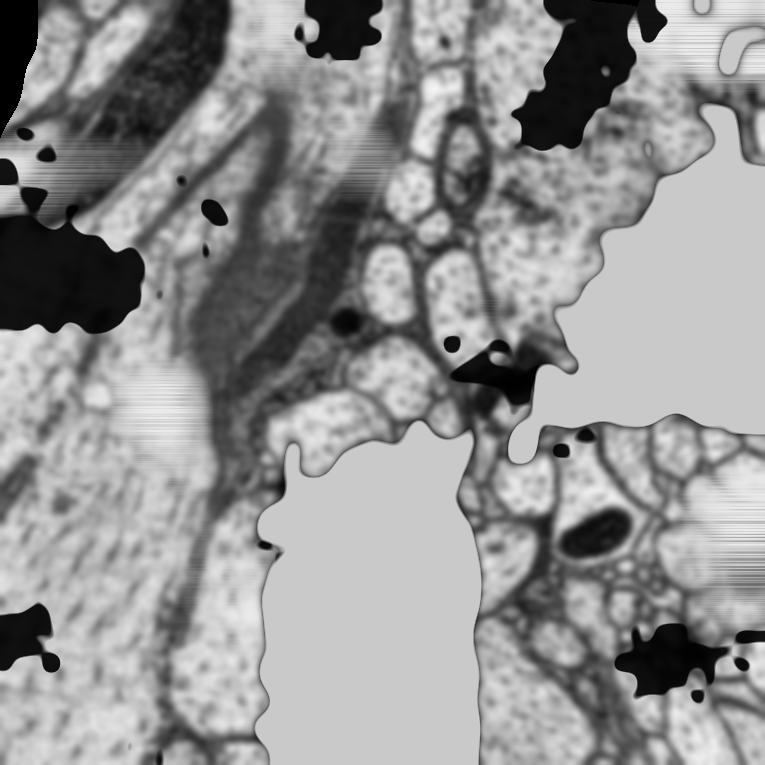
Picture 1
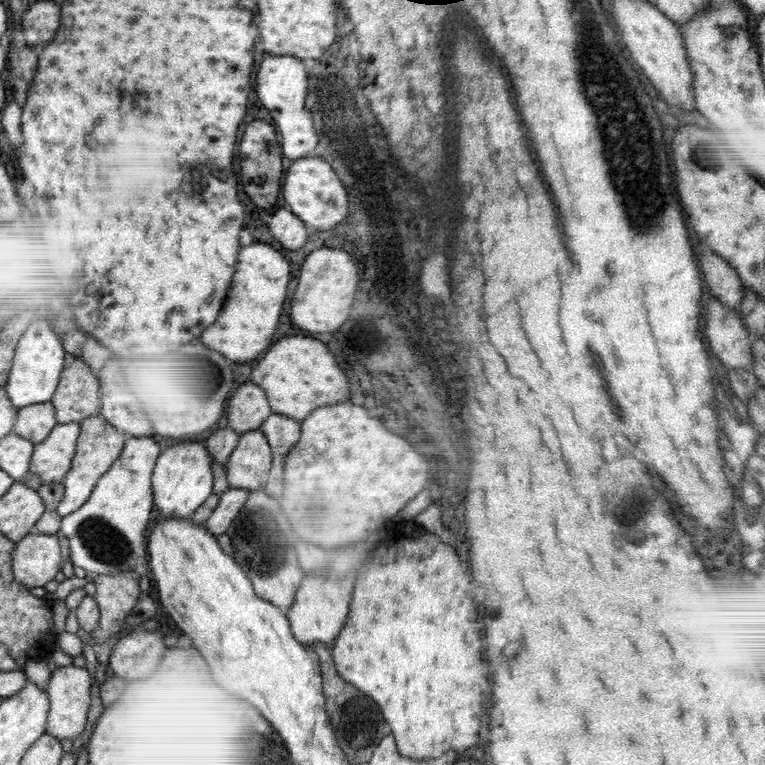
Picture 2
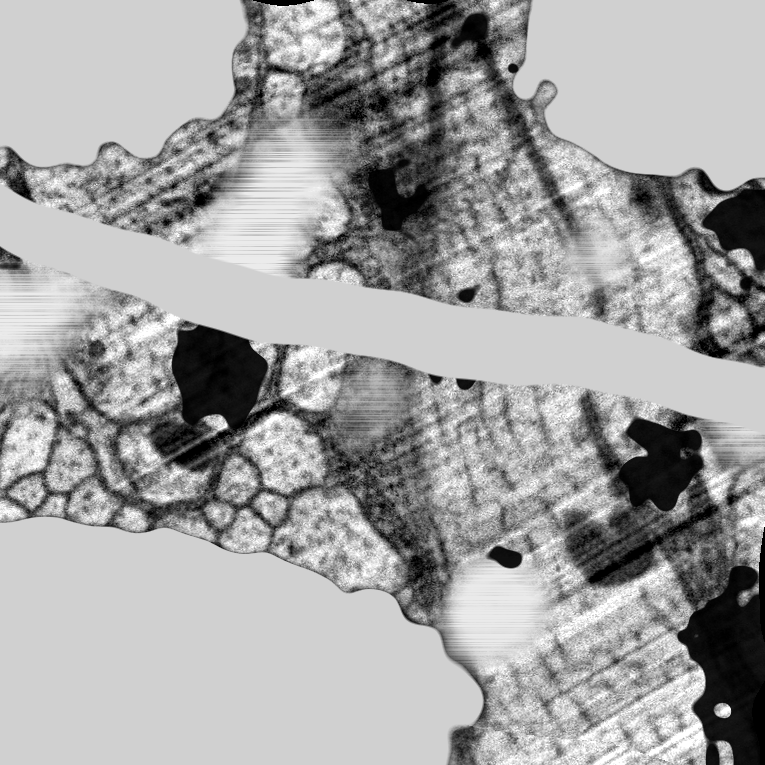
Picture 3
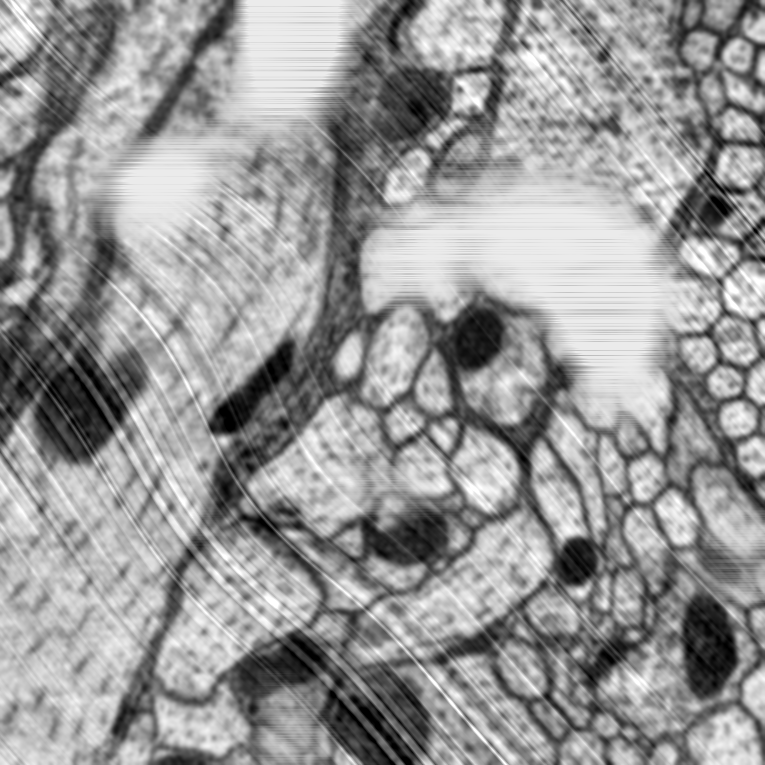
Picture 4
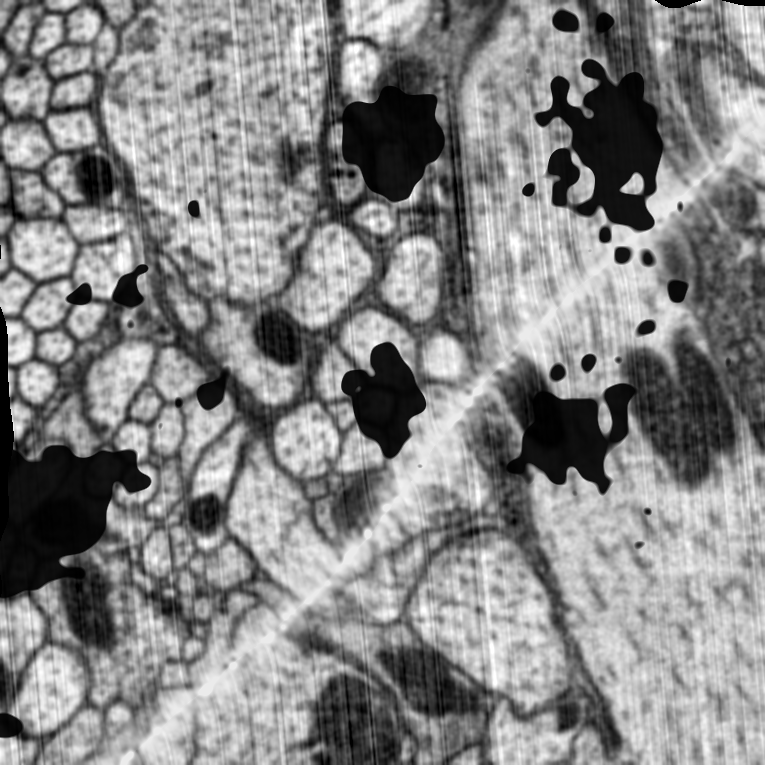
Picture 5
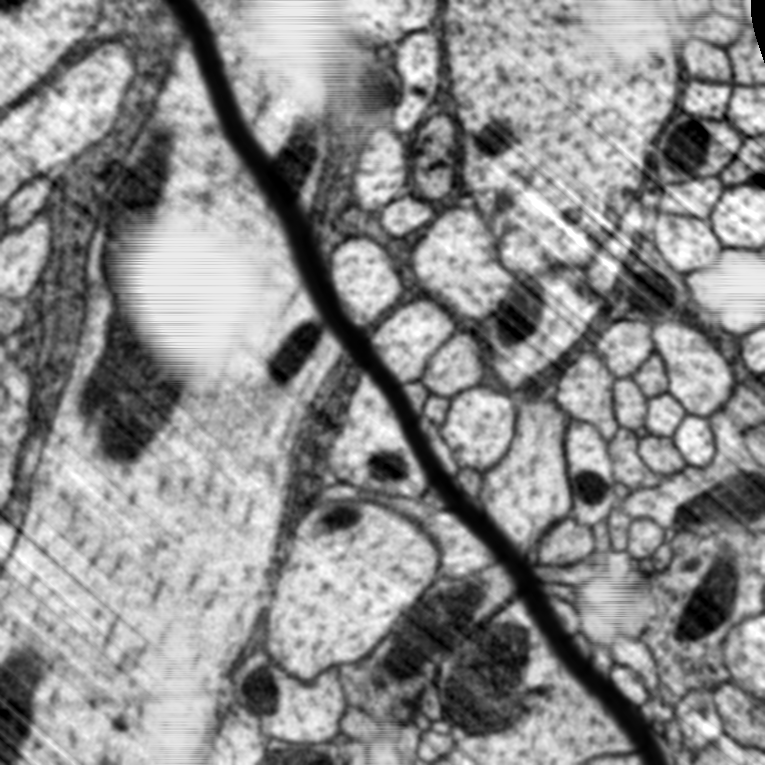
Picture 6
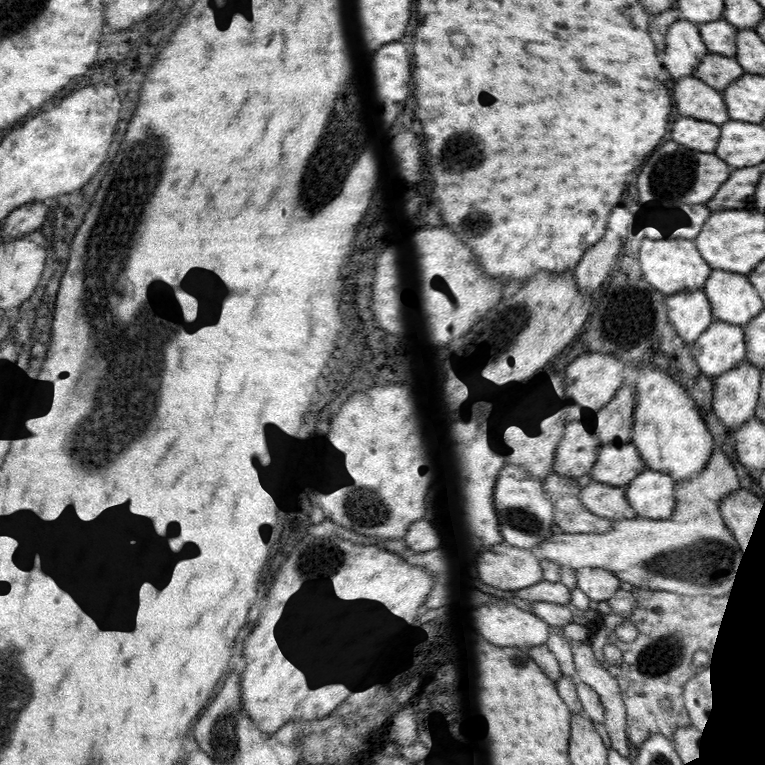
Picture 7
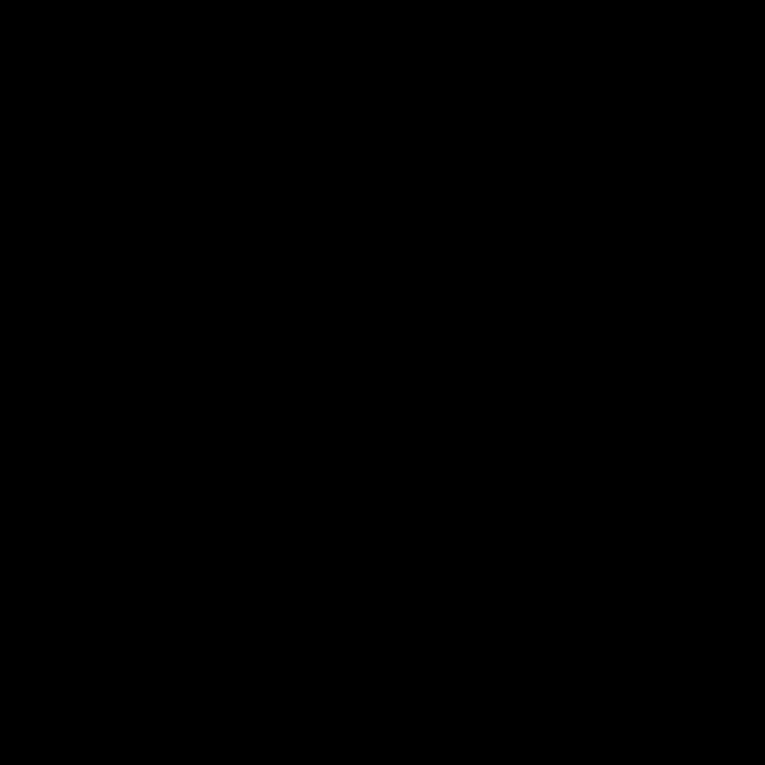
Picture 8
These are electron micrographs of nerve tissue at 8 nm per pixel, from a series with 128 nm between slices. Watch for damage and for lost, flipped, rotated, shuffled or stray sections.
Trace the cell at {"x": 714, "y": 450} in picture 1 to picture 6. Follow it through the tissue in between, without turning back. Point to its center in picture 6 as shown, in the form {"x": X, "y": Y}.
{"x": 666, "y": 415}

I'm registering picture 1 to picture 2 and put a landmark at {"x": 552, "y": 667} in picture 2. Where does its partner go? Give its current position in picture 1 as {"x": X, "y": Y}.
{"x": 121, "y": 627}

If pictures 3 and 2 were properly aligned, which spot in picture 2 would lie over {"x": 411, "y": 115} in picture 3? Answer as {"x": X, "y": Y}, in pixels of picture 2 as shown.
{"x": 403, "y": 85}

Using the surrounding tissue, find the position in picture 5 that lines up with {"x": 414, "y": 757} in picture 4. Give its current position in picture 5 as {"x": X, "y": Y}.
{"x": 321, "y": 763}

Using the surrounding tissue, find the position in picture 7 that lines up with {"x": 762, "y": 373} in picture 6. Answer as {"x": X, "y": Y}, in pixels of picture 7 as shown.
{"x": 734, "y": 419}

